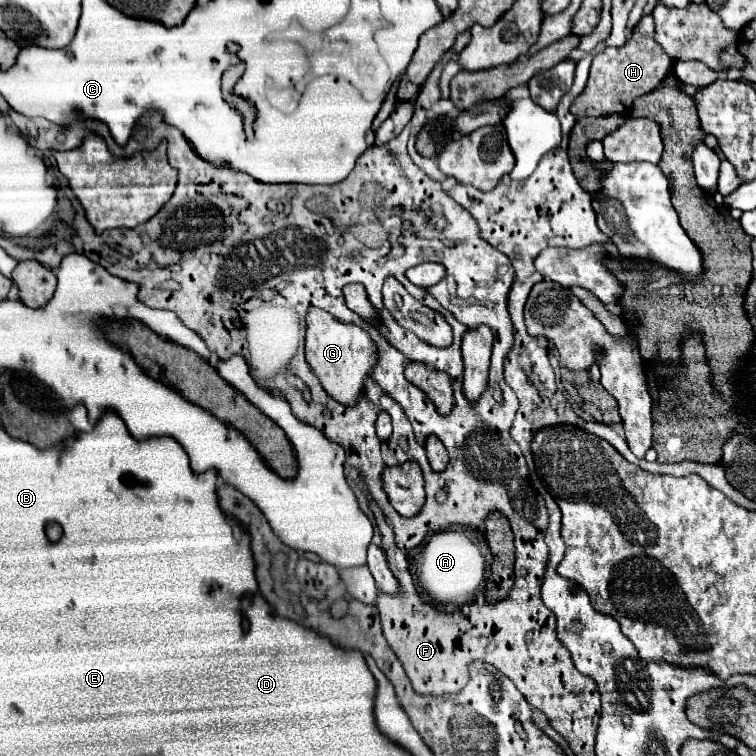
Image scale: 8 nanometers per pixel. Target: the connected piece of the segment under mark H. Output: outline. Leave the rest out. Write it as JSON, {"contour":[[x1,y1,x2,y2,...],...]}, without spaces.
{"contour":[[643,16,625,46,605,48,603,52,595,54,587,80,589,92,581,92,579,98,575,98,575,102,571,104,571,112,577,114,577,118,603,116,615,112,627,116,633,100,651,92,667,76,671,68,673,68,673,58,669,58,665,50,653,40,653,16]]}

